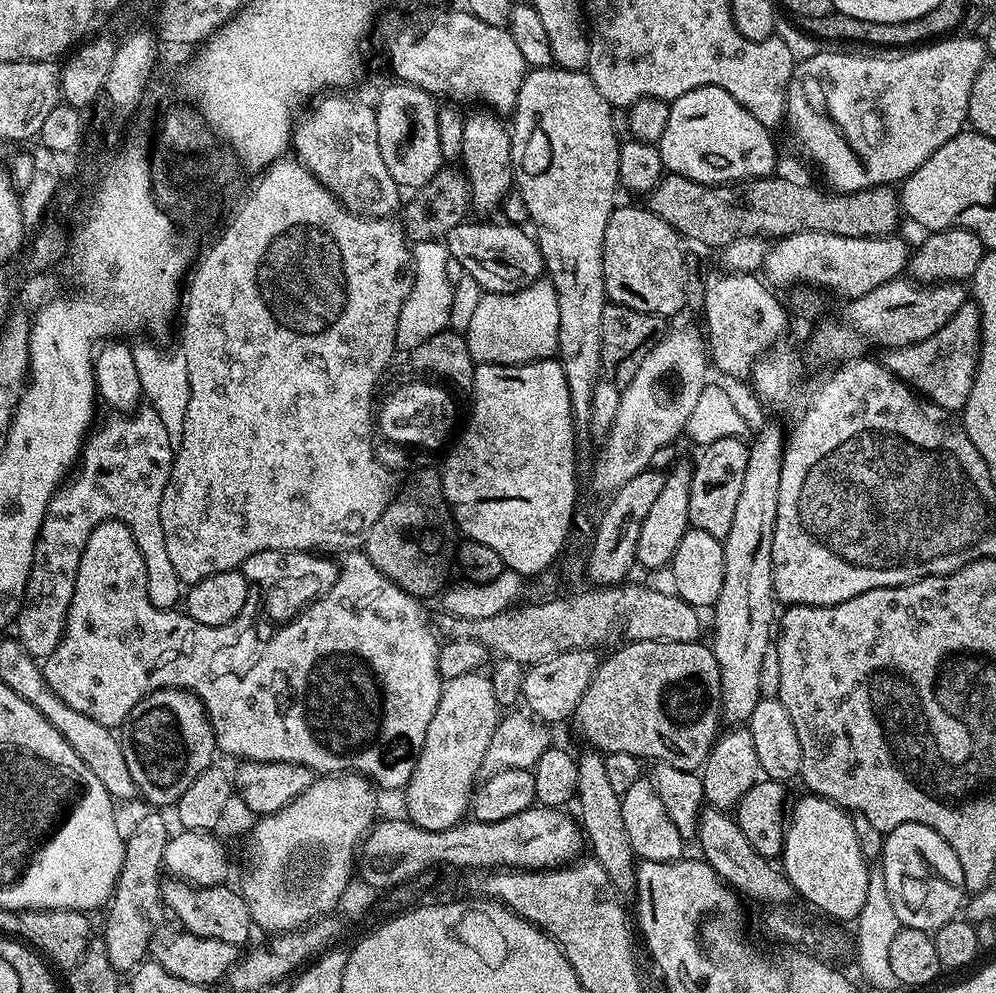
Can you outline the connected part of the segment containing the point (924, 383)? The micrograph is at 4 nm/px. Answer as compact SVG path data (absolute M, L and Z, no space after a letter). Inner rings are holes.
M966 302L938 334L930 334L922 342L887 353L886 367L915 390L923 399L937 404L949 414L959 413L970 398L976 377L976 361L980 359L980 310L975 303Z

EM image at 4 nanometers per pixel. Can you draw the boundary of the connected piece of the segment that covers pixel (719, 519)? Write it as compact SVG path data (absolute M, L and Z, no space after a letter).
M738 436L718 438L718 442L703 445L701 452L704 453L694 460L692 470L688 523L698 530L706 530L722 542L726 534L730 534L730 525L734 518L734 502L738 502L738 494L742 491L748 461L746 444Z

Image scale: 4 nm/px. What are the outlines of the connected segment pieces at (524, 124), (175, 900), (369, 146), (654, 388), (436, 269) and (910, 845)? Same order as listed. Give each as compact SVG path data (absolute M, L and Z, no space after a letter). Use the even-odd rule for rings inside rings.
M553 66L533 68L525 75L522 90L518 90L516 110L510 116L514 184L526 202L531 226L536 227L535 242L541 250L547 279L558 294L558 359L570 390L572 419L580 430L588 428L590 402L602 380L600 347L602 310L606 303L602 250L606 222L610 222L612 209L617 207L616 188L620 184L621 141L614 128L612 111L612 105L598 94L598 86L594 86L587 71L572 72Z
M168 878L161 883L160 893L165 909L180 919L179 927L185 932L202 938L218 938L237 946L244 946L248 935L254 932L250 910L235 887L219 884L213 888L195 888L185 880Z
M340 90L317 95L311 101L312 109L295 117L291 147L294 152L296 148L295 155L338 197L345 208L359 216L391 217L395 213L392 211L401 207L402 189L394 182L394 178L390 178L386 162L382 162L382 150L378 150L376 109L371 103L363 104L348 95L352 94L345 94Z
M676 328L656 343L638 366L638 374L620 394L614 426L603 437L600 453L592 464L592 484L600 492L611 494L634 474L645 472L660 452L676 435L688 427L690 413L698 402L698 394L706 386L704 375L710 372L710 352L705 337L696 328Z
M439 239L418 241L412 249L412 289L402 302L402 314L398 314L396 346L400 350L411 350L422 346L426 338L445 331L449 327L448 319L452 316L452 280L448 277L450 257L447 246Z
M906 822L885 835L882 863L891 905L903 927L932 934L957 919L966 899L962 862L942 834L930 826Z

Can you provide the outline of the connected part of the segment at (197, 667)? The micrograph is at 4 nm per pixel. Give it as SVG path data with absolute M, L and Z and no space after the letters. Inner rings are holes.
M107 520L97 526L90 534L90 538L82 550L82 562L78 562L74 594L68 607L68 616L64 619L62 642L58 642L54 654L50 654L42 664L44 677L50 690L54 690L54 694L58 694L58 698L62 698L62 702L66 702L66 706L70 706L70 710L78 710L78 714L86 714L86 718L94 718L94 722L102 722L102 726L116 730L127 720L130 710L134 710L134 706L138 706L138 702L149 696L151 692L156 692L160 688L181 688L187 692L193 692L200 700L204 701L204 709L208 711L208 717L212 720L217 749L221 753L225 752L228 756L237 756L237 761L257 760L263 764L301 764L309 768L313 774L367 776L373 785L380 790L383 788L397 788L397 790L407 788L410 776L414 774L416 759L420 757L420 751L426 742L426 732L430 730L430 720L434 718L434 712L440 701L442 687L440 650L442 644L438 639L435 627L430 623L430 616L428 620L427 610L420 605L423 603L417 597L411 596L406 590L398 587L396 581L386 578L386 574L382 574L378 570L378 566L374 566L374 562L370 562L367 551L348 550L343 553L340 577L336 585L330 590L330 594L326 594L321 600L315 600L300 615L287 621L283 625L284 636L280 636L280 640L276 640L276 644L272 644L272 648L268 648L268 656L264 656L264 660L260 660L260 664L256 664L256 668L252 668L252 672L248 672L248 676L240 676L240 680L236 680L236 676L220 676L220 640L224 640L224 624L222 626L202 626L202 622L194 622L194 618L190 618L183 611L154 606L154 602L150 602L150 594L146 594L147 581L146 562L142 558L142 550L138 550L138 542L130 529L117 520ZM277 669L285 678L281 680L280 684L285 680L288 681L288 686L294 684L294 688L298 690L298 696L300 696L300 700L290 710L290 714L286 714L288 710L282 710L282 700L280 700L280 708L276 708L276 700L272 700L272 672L277 672Z

